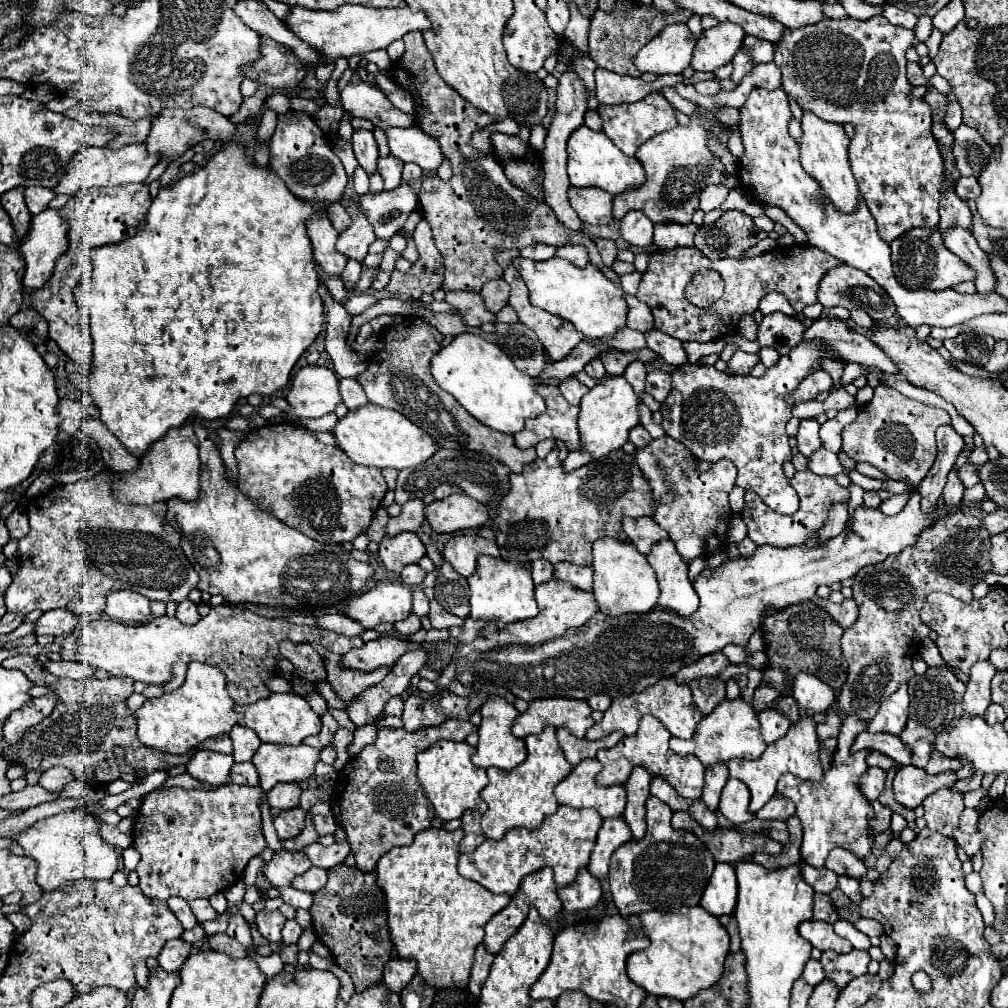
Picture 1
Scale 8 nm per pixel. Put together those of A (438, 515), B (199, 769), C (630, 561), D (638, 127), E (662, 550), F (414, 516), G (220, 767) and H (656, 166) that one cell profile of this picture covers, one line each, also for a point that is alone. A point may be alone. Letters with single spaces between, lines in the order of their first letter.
A
B G
C
D
E
F
H

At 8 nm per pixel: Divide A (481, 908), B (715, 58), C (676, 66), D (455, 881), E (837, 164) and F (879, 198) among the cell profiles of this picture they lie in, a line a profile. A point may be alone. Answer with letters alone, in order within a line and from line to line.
A D
B
C
E
F

